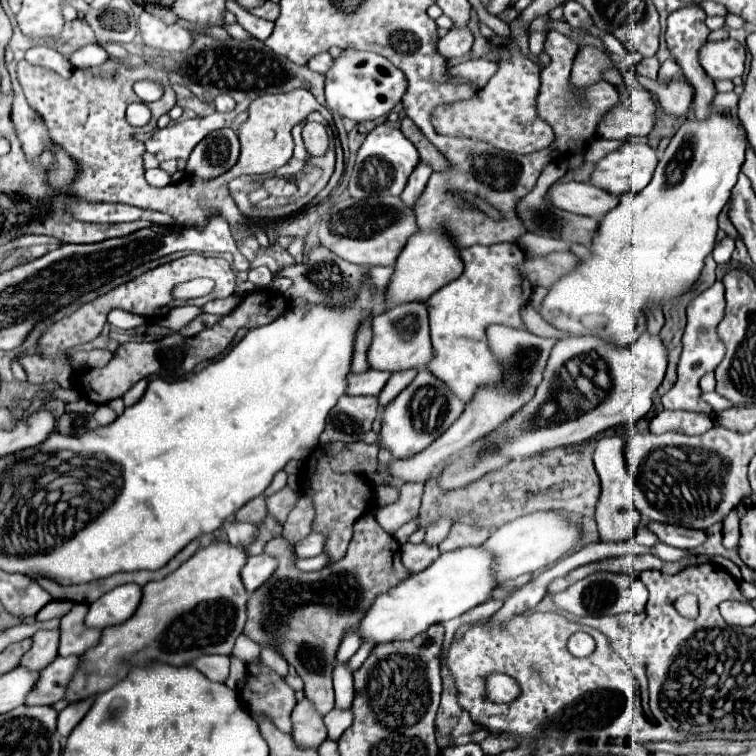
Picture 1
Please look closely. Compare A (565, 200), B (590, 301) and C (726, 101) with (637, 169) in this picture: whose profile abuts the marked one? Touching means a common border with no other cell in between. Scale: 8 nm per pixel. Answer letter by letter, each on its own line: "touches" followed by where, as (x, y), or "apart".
A: touches (603, 189)
B: touches (649, 182)
C: apart

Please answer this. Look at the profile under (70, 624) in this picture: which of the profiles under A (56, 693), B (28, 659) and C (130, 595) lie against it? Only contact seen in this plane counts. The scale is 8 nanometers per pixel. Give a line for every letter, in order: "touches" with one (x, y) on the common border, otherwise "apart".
A: touches (69, 655)
B: touches (59, 641)
C: touches (85, 622)

